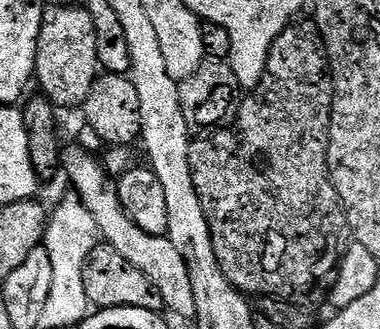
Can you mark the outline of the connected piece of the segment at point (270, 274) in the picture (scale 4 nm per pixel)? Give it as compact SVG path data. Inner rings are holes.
M296 18L285 26L285 30L281 30L277 42L273 42L273 46L269 50L269 62L261 82L242 97L239 112L235 115L233 123L230 126L212 131L210 134L203 134L192 139L189 150L189 170L191 171L189 183L195 187L195 192L199 195L198 211L203 212L209 222L217 262L221 266L225 278L229 278L231 285L251 298L278 296L280 300L311 306L314 300L319 300L322 296L324 299L328 295L327 283L339 267L339 261L349 240L349 229L343 203L333 186L331 175L327 169L331 107L333 106L333 90L335 89L331 84L331 63L327 57L327 47L321 38L321 30L316 26L314 19L303 19Z

